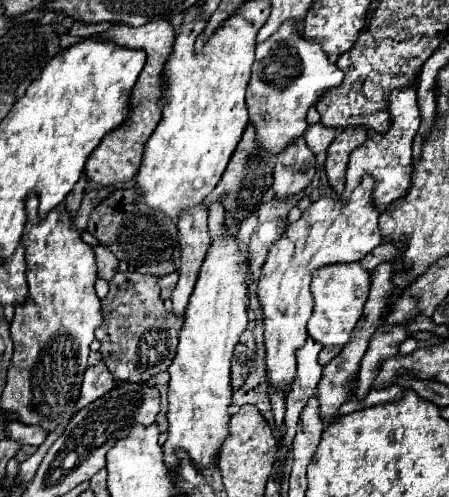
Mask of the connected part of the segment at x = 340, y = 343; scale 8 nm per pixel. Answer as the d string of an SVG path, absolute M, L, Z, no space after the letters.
M358 262L334 264L316 270L312 276L314 312L308 320L310 338L320 342L324 348L344 348L350 342L352 330L362 316L368 292L370 292L370 272L366 272Z

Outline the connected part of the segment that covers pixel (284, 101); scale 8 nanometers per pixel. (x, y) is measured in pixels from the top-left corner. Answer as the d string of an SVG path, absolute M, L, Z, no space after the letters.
M282 24L274 36L256 46L256 60L246 90L246 106L250 124L256 128L256 146L262 156L276 158L290 144L302 138L308 128L306 112L314 106L324 92L340 86L344 74L330 62L318 44L304 40L290 24Z

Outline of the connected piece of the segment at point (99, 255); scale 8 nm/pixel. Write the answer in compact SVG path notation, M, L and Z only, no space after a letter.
M102 244L98 246L92 246L94 254L96 254L96 264L98 264L98 276L104 278L104 280L112 280L112 276L116 274L116 268L118 268L118 260L116 256Z

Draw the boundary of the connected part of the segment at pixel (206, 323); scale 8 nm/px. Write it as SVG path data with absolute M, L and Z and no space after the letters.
M226 216L226 226L228 226L228 238L218 238L210 246L210 254L206 256L206 264L202 266L202 272L198 276L198 284L194 286L194 292L190 296L188 308L184 312L184 326L180 332L180 344L176 350L176 356L168 368L170 372L170 384L168 384L168 440L164 444L164 464L170 470L176 470L180 460L176 456L176 450L184 450L190 460L200 466L200 468L212 468L224 440L230 436L230 412L228 406L232 402L232 388L230 388L230 358L232 350L238 344L240 334L244 332L248 324L246 316L246 286L242 284L244 276L240 274L240 260L242 254L238 252L236 244L236 234L238 234L238 224Z

